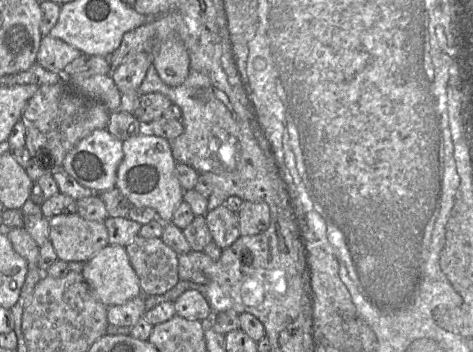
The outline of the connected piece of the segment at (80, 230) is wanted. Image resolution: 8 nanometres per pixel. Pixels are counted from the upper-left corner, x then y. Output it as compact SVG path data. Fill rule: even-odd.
M77 212L49 219L50 242L59 260L87 262L106 247L108 231L102 221L89 221Z

